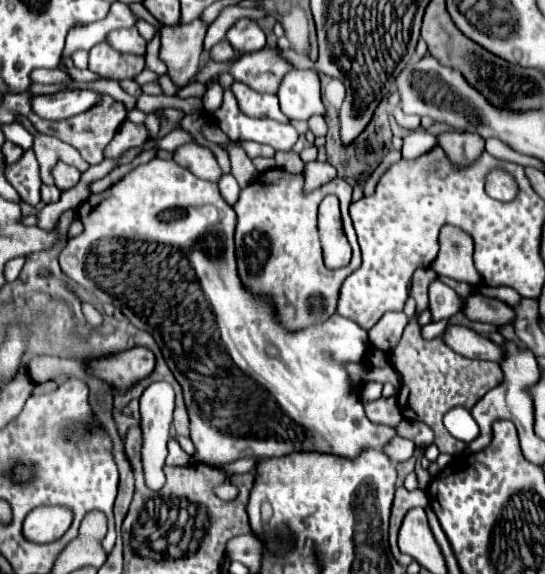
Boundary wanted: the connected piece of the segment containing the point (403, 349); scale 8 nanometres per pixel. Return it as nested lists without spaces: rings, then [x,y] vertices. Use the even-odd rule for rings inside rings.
[[[411,319],[409,325],[403,331],[403,337],[399,345],[391,353],[391,365],[401,375],[401,389],[397,403],[401,407],[401,413],[405,419],[419,419],[425,425],[429,425],[435,431],[435,445],[441,453],[447,455],[459,455],[467,449],[459,439],[453,439],[449,431],[445,431],[443,415],[453,407],[473,407],[479,397],[477,393],[483,393],[485,389],[495,387],[501,383],[503,371],[499,363],[493,361],[481,361],[481,359],[467,359],[463,355],[453,353],[453,349],[443,345],[441,337],[435,337],[433,341],[425,341],[421,337],[421,325]]]

